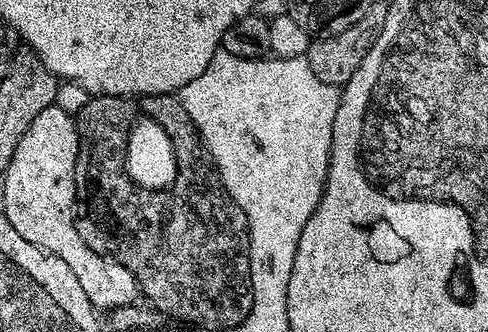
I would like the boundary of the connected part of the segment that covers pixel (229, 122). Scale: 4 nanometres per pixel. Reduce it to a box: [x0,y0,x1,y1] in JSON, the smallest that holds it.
[179,50,341,264]

